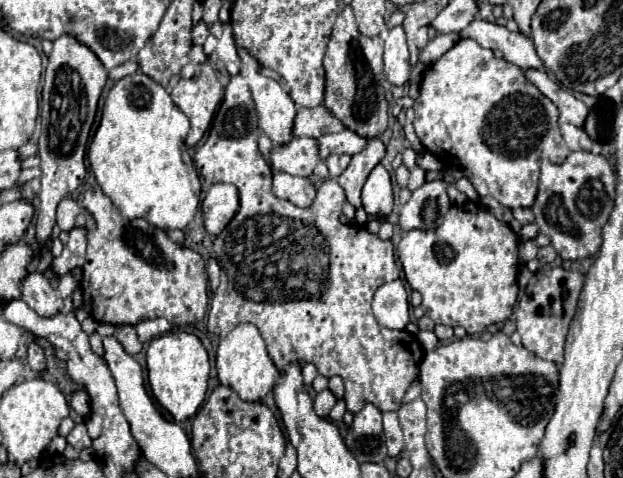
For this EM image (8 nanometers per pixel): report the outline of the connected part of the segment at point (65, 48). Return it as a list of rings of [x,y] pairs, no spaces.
[[[64,34],[54,42],[54,50],[48,58],[48,66],[44,72],[44,88],[42,88],[42,104],[40,104],[40,122],[42,134],[38,140],[38,156],[42,160],[42,190],[40,212],[36,220],[36,240],[38,244],[46,244],[52,236],[56,224],[56,208],[64,196],[70,194],[70,188],[78,188],[86,176],[84,154],[90,138],[90,130],[94,124],[98,98],[108,80],[104,66],[98,56],[84,44],[80,44],[74,36]]]

